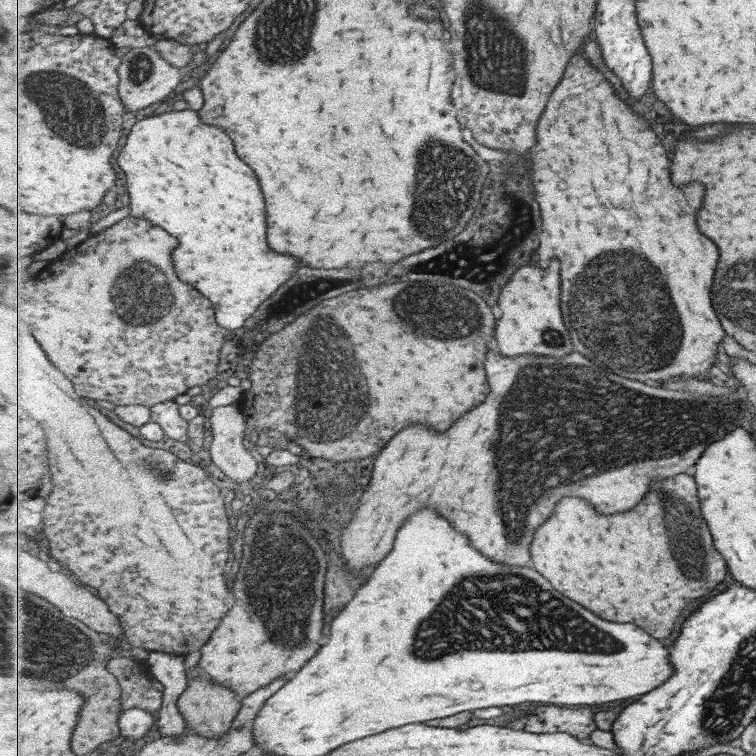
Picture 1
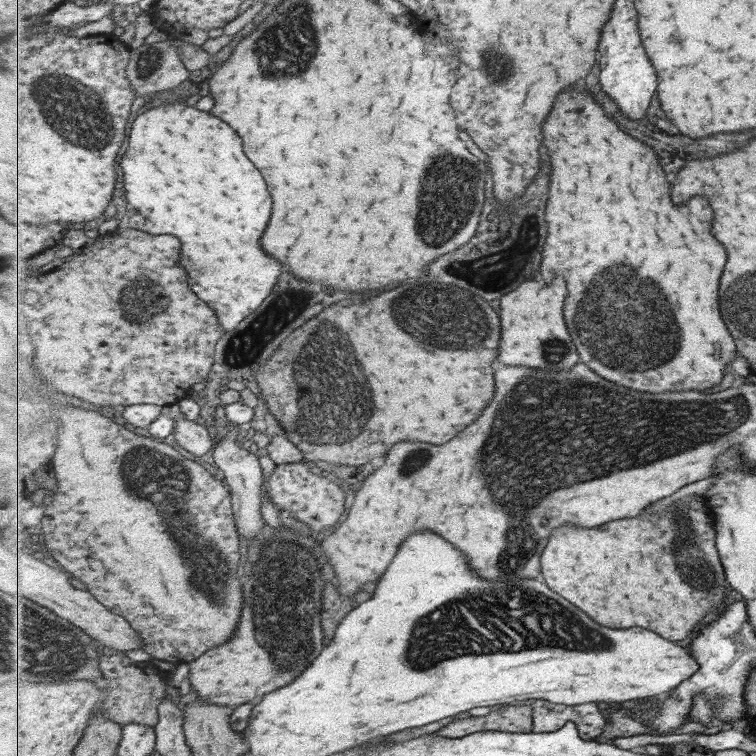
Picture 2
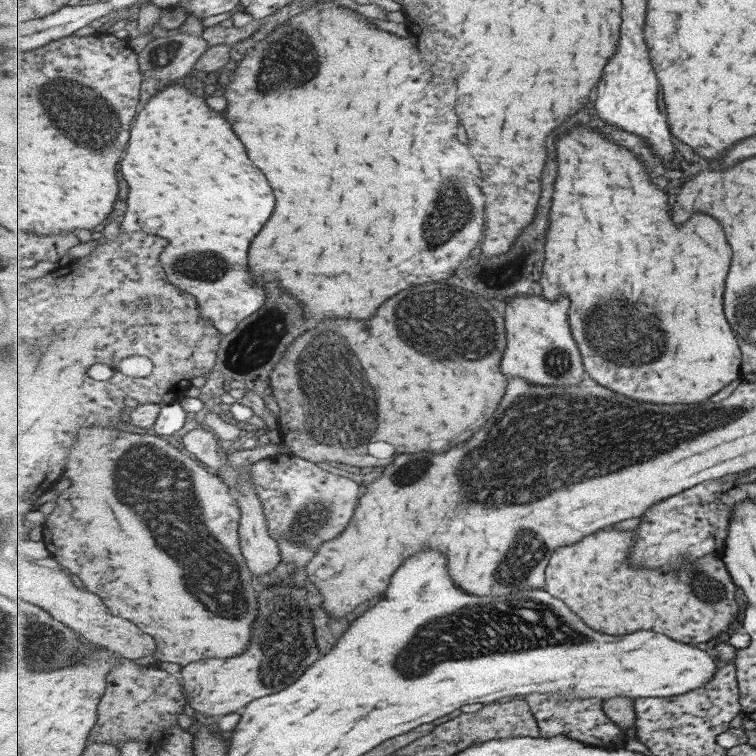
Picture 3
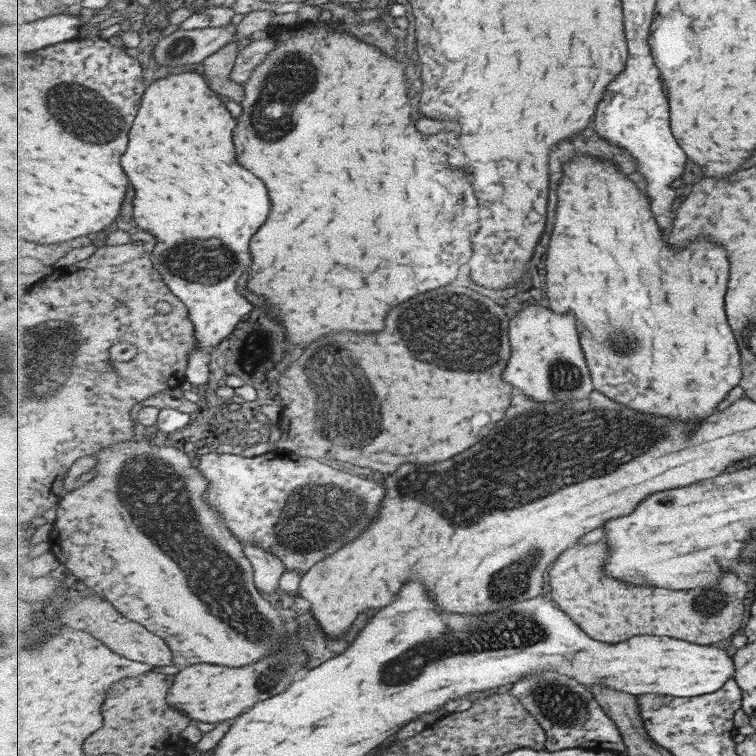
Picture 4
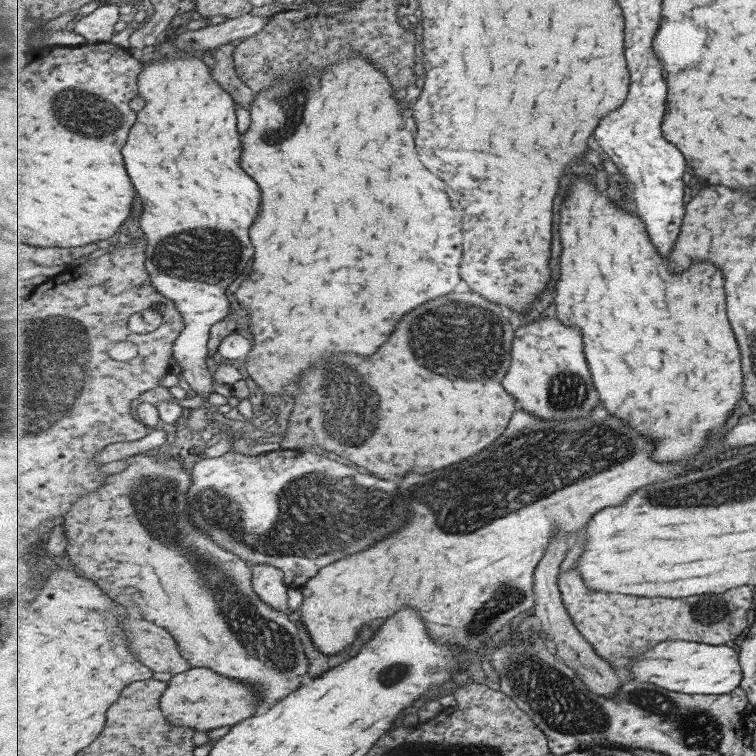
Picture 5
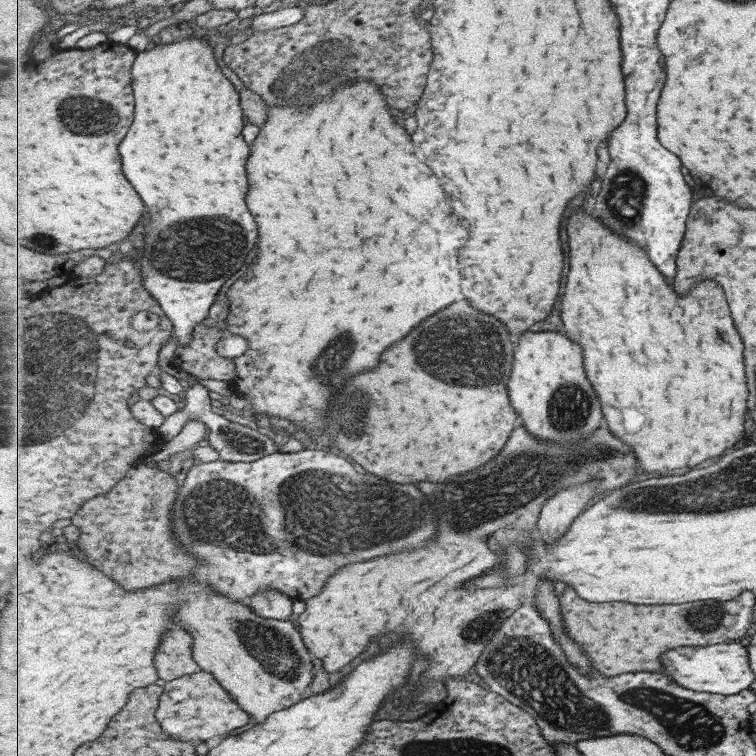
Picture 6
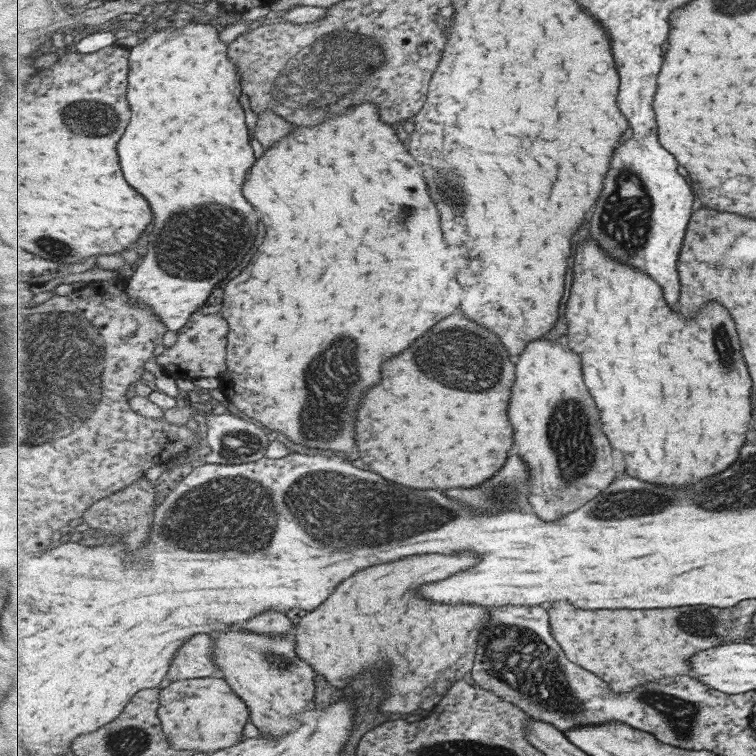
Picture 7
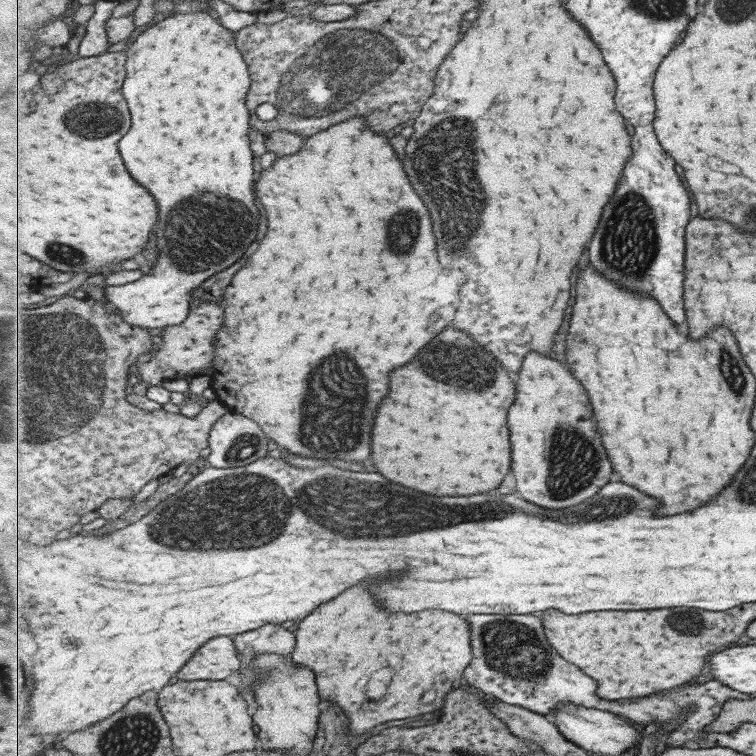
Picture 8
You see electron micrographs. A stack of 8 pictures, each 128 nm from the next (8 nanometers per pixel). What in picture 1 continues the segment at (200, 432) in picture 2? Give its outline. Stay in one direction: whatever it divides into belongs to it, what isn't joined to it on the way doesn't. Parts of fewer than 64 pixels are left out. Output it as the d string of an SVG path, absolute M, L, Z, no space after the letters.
M165 401L151 407L152 422L159 423L166 435L174 440L189 442L189 422L182 416L180 405Z

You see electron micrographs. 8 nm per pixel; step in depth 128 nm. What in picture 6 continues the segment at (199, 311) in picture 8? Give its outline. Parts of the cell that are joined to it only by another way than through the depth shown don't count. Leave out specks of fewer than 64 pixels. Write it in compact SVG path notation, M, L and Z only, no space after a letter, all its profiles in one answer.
M199 323L193 339L175 350L176 366L192 373L198 379L231 382L237 377L235 359L227 358L217 350L217 344L228 336L224 326Z

